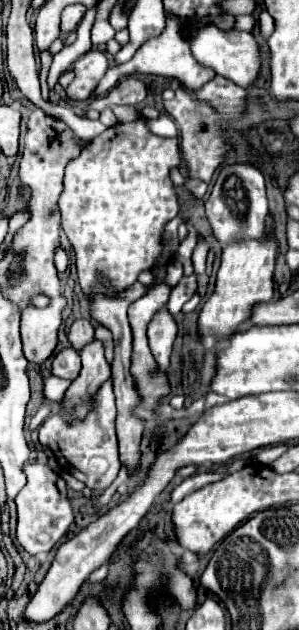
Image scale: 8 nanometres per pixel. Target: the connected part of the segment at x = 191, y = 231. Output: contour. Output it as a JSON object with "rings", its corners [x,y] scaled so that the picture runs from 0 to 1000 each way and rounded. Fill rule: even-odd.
{"rings":[[[622,349],[619,357],[629,363],[629,373],[605,383],[595,397],[585,402],[592,411],[612,421],[615,437],[645,435],[642,402],[659,387],[659,367],[649,359]]]}

